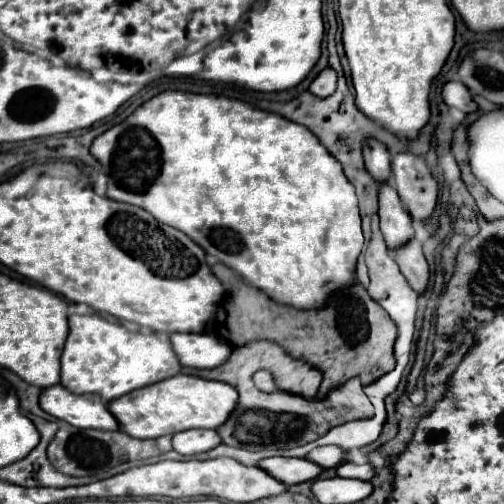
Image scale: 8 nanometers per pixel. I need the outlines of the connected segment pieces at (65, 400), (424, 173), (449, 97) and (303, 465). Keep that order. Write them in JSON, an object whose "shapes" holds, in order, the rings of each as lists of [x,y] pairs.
{"shapes":[[[[60,384],[46,388],[40,396],[40,406],[44,412],[76,426],[76,428],[94,428],[118,432],[120,424],[100,396],[76,396],[66,392]]],[[[396,154],[392,158],[392,186],[402,202],[406,202],[406,210],[410,218],[418,224],[426,224],[436,208],[438,200],[438,182],[434,180],[430,166],[414,156],[414,154]]],[[[448,82],[444,86],[444,90],[442,90],[442,98],[444,98],[444,102],[448,106],[458,108],[458,110],[462,110],[466,114],[472,114],[472,112],[478,110],[478,104],[474,102],[470,90],[462,82]]],[[[264,458],[258,462],[262,470],[282,480],[284,484],[300,484],[308,480],[316,480],[324,468],[304,458]]]]}

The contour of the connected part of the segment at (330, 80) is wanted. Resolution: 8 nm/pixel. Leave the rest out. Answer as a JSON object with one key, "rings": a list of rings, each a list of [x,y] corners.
{"rings":[[[326,68],[318,74],[318,78],[310,84],[310,92],[318,98],[328,98],[336,92],[336,72],[332,68]]]}

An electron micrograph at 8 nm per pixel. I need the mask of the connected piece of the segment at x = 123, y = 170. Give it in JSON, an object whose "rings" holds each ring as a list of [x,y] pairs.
{"rings":[[[162,92],[142,104],[132,116],[128,116],[118,126],[100,134],[90,148],[90,154],[102,164],[108,176],[108,192],[106,196],[118,202],[130,202],[134,206],[150,212],[158,222],[170,224],[186,232],[198,246],[202,246],[208,254],[214,254],[222,264],[238,272],[248,284],[254,288],[262,288],[266,296],[278,300],[278,304],[290,304],[292,308],[322,308],[322,300],[334,292],[334,288],[342,288],[342,284],[354,284],[356,260],[364,246],[364,236],[360,230],[360,214],[358,214],[358,198],[354,186],[346,180],[342,166],[326,152],[326,148],[318,142],[318,138],[300,124],[288,122],[276,114],[260,114],[246,102],[222,98],[222,96],[202,96],[190,92]]]}

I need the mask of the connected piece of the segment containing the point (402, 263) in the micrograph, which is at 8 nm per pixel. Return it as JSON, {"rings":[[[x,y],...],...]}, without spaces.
{"rings":[[[410,240],[404,248],[398,248],[392,252],[392,258],[398,262],[400,272],[406,276],[406,282],[414,292],[420,296],[428,288],[430,272],[428,272],[428,262],[422,254],[422,242],[420,240]]]}

